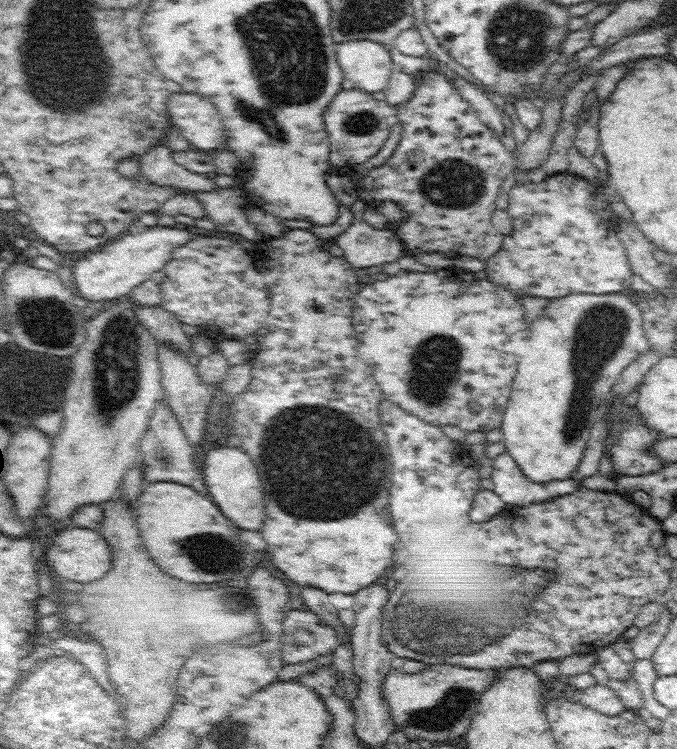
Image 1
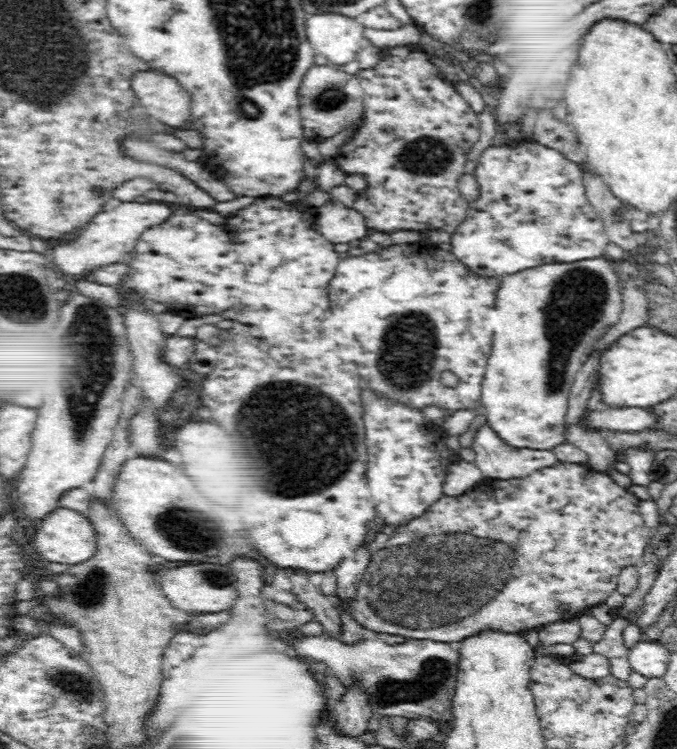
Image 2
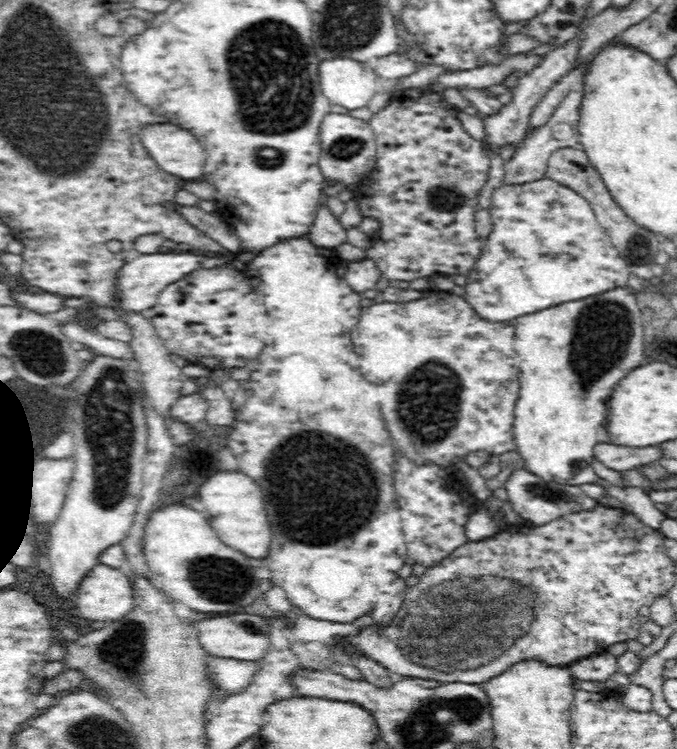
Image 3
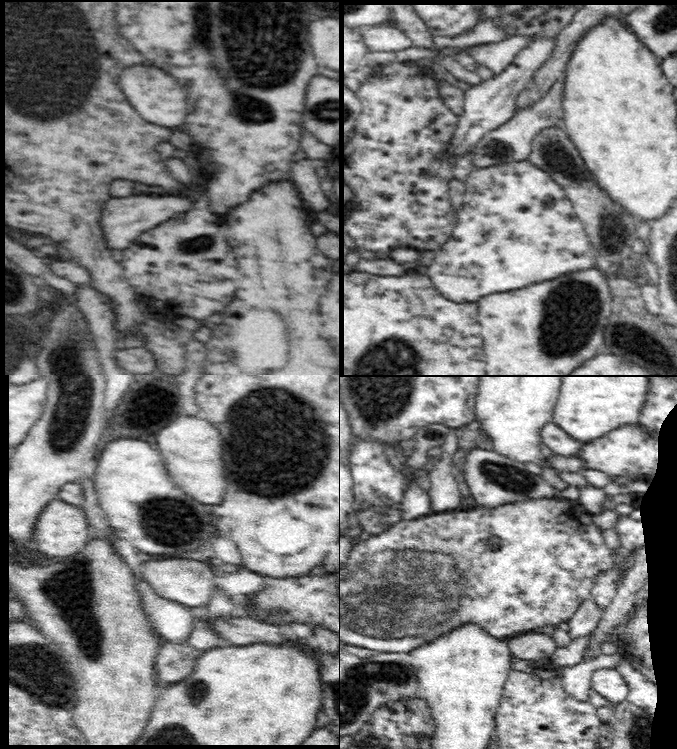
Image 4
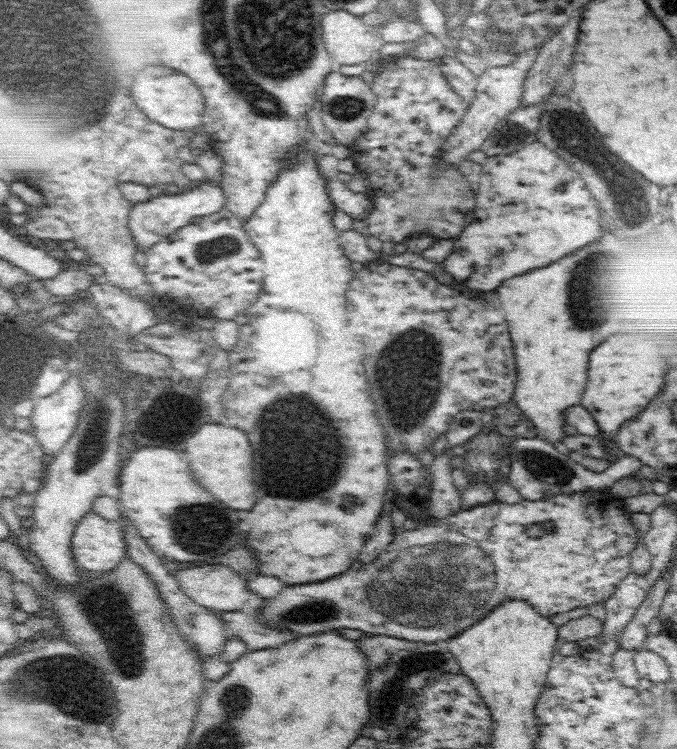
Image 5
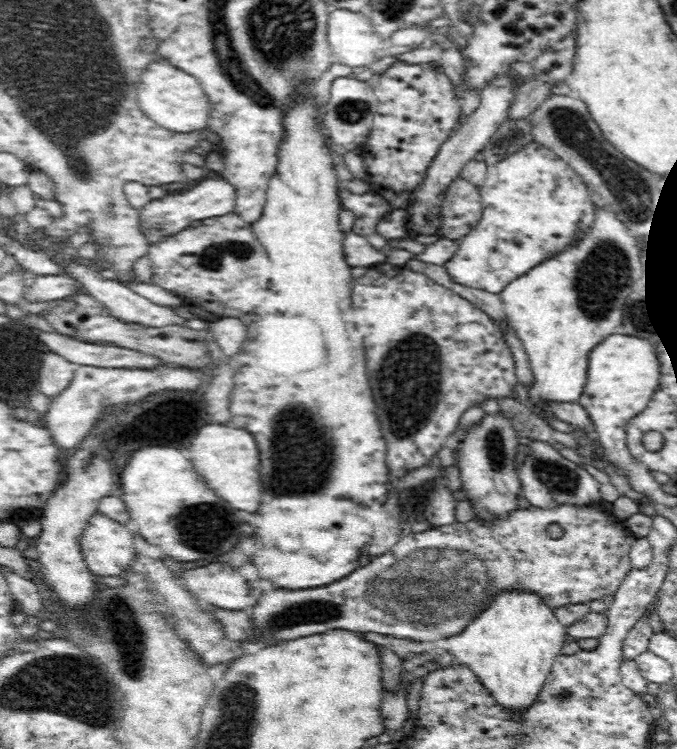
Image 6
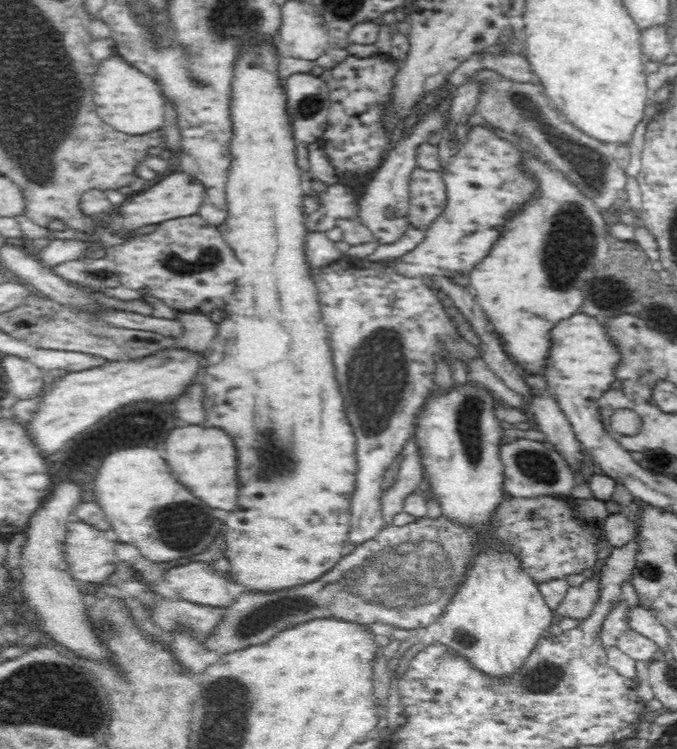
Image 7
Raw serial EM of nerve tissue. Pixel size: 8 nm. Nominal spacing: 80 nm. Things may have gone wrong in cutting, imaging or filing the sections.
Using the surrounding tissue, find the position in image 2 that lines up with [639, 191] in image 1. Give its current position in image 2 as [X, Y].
[605, 158]

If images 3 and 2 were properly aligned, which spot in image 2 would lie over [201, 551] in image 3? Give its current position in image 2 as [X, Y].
[175, 500]

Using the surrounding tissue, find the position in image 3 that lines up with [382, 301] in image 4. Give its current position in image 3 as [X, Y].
[418, 332]

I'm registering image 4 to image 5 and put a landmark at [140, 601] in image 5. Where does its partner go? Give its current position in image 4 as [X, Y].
[110, 592]

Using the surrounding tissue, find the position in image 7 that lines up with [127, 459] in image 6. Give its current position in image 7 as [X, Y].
[97, 463]

